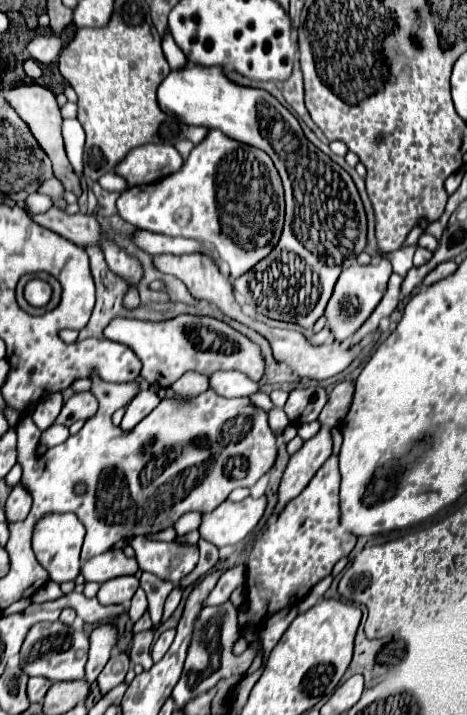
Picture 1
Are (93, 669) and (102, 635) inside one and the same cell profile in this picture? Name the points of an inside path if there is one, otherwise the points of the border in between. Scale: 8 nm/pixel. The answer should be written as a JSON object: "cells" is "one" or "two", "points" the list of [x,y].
{"cells":"one","points":[[95,652]]}

